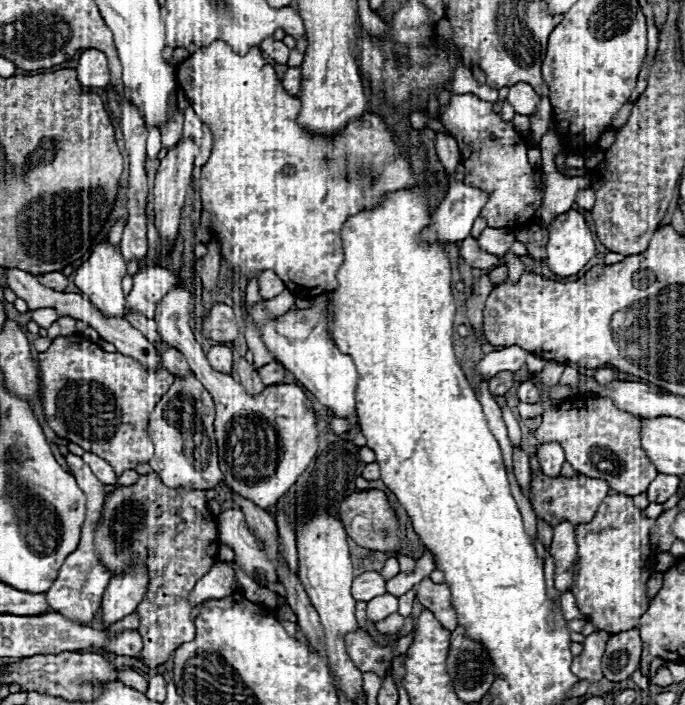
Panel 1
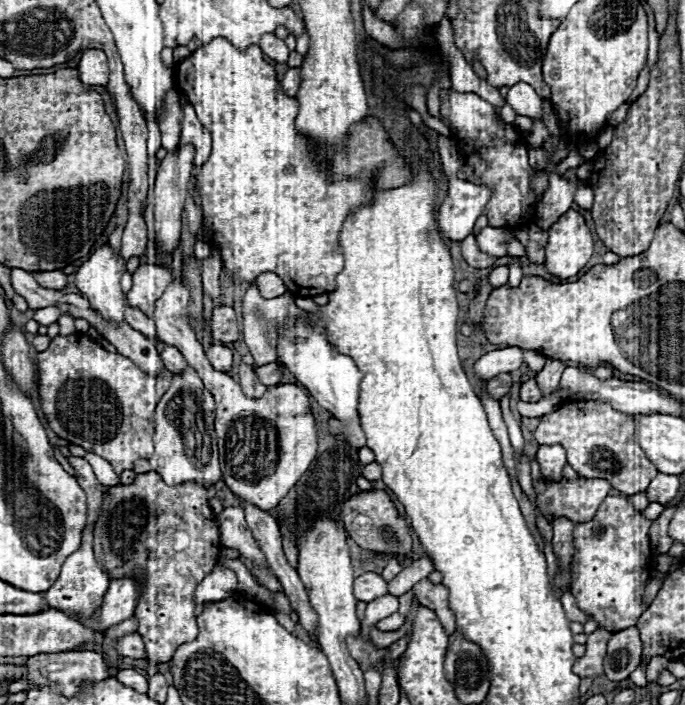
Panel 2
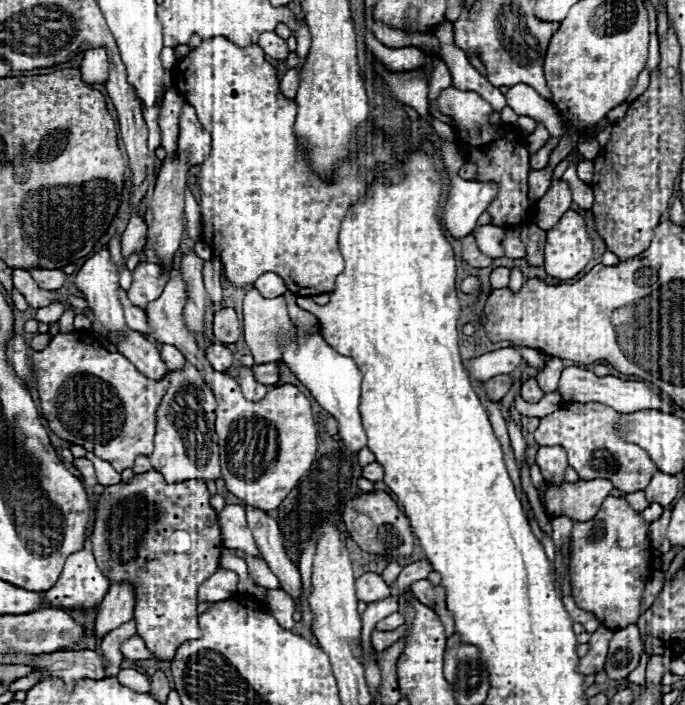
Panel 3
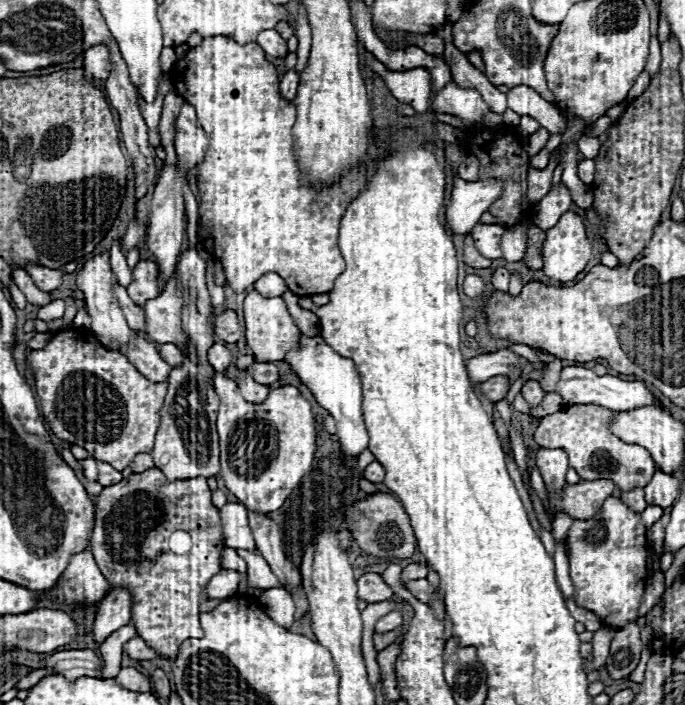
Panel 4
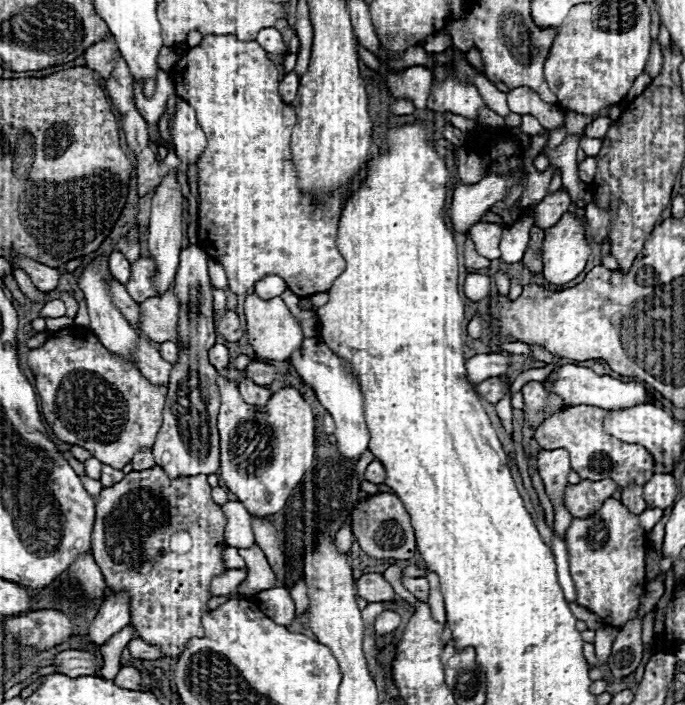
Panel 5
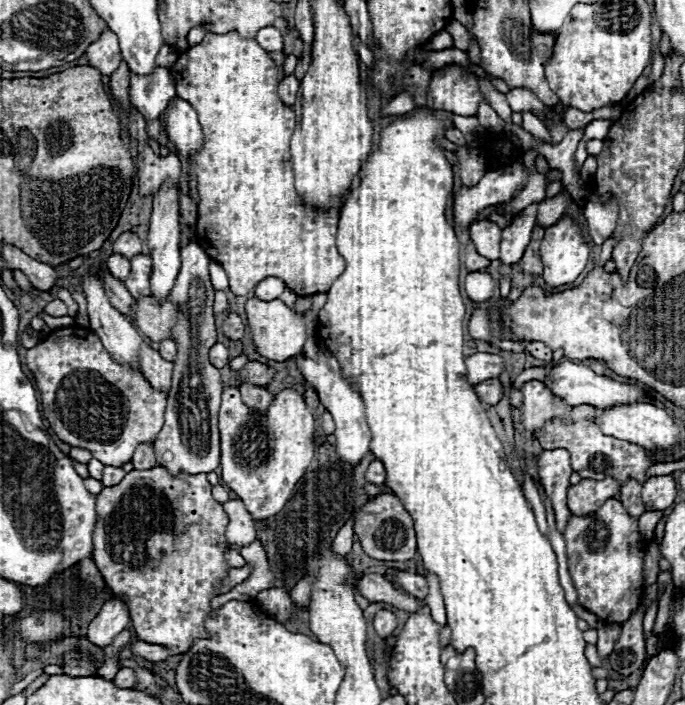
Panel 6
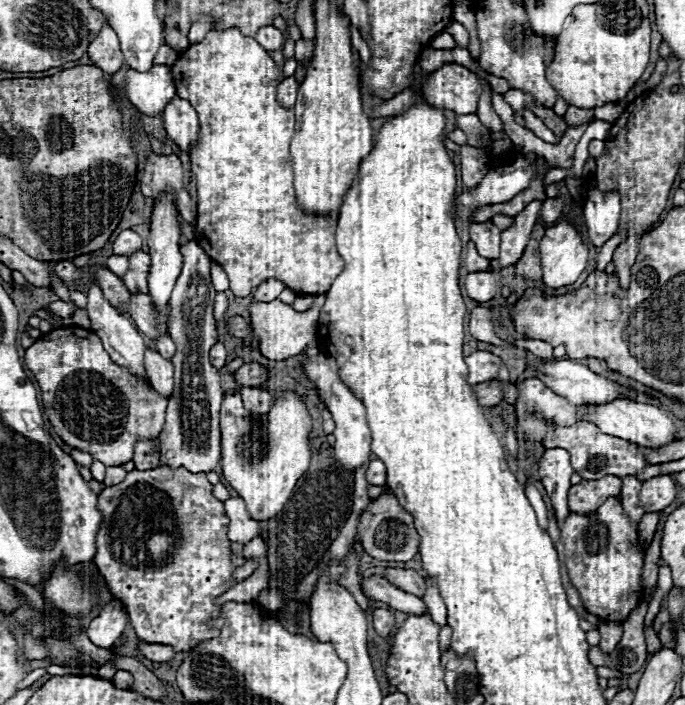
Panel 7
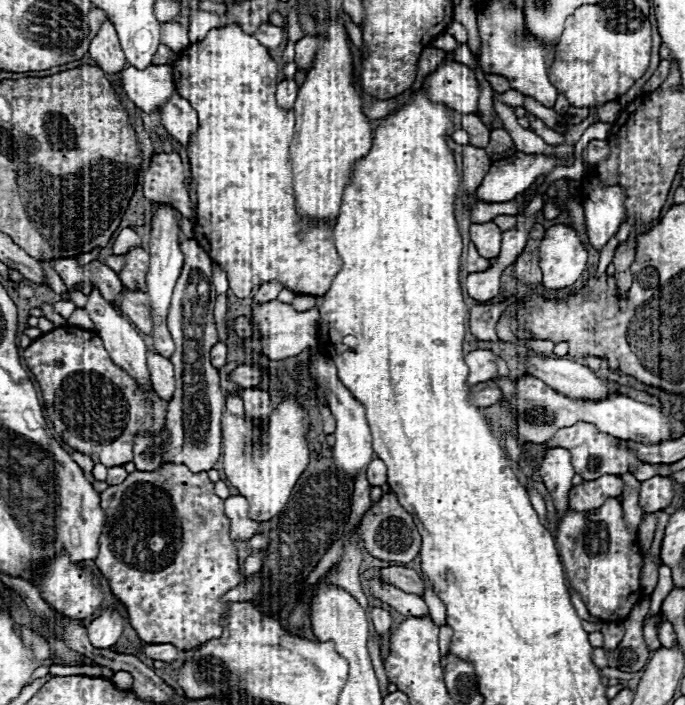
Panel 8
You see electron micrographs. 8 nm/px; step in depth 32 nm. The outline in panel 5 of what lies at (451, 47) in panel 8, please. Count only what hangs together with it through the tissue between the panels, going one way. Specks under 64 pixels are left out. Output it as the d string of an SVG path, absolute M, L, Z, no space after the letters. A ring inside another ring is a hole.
M438 32L436 36L428 36L426 40L420 42L420 46L422 46L426 52L442 52L442 50L446 50L450 44L452 44L452 40L450 40L450 36L444 34L444 32Z

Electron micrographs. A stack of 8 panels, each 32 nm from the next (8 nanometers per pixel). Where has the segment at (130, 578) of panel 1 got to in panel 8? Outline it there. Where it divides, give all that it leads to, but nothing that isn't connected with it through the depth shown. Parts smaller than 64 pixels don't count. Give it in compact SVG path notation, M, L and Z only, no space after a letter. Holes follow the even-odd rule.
M104 610L96 620L88 626L88 636L94 648L110 648L118 642L124 628L124 618L118 614L118 610Z

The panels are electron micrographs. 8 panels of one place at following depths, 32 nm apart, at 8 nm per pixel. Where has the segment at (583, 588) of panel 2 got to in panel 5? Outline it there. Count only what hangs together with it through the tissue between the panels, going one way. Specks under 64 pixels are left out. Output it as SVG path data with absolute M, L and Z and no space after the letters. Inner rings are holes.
M608 498L604 506L594 512L588 518L572 518L572 524L568 526L566 534L566 548L568 548L568 558L570 558L570 574L576 584L578 592L578 604L588 608L590 612L598 614L606 624L612 626L622 626L624 622L632 620L638 612L640 606L640 596L644 594L644 532L638 526L638 516L630 514L626 506L622 506L620 500Z

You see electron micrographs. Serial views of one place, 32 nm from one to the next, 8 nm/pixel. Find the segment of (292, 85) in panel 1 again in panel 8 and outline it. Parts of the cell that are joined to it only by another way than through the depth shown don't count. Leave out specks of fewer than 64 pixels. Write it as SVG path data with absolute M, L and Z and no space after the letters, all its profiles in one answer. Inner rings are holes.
M282 80L282 82L278 84L278 92L276 92L278 106L284 108L284 110L292 110L294 100L296 100L296 94L298 94L296 82L294 82L294 80Z

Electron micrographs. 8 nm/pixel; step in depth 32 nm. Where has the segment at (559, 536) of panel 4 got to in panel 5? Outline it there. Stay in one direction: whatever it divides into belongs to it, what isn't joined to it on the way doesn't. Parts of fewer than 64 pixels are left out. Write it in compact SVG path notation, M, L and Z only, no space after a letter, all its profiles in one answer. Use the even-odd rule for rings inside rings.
M564 448L556 450L540 450L538 454L538 472L546 486L546 494L550 496L556 512L554 530L564 536L568 522L572 522L572 514L564 508L564 490L568 486L568 472L570 472L570 458Z

